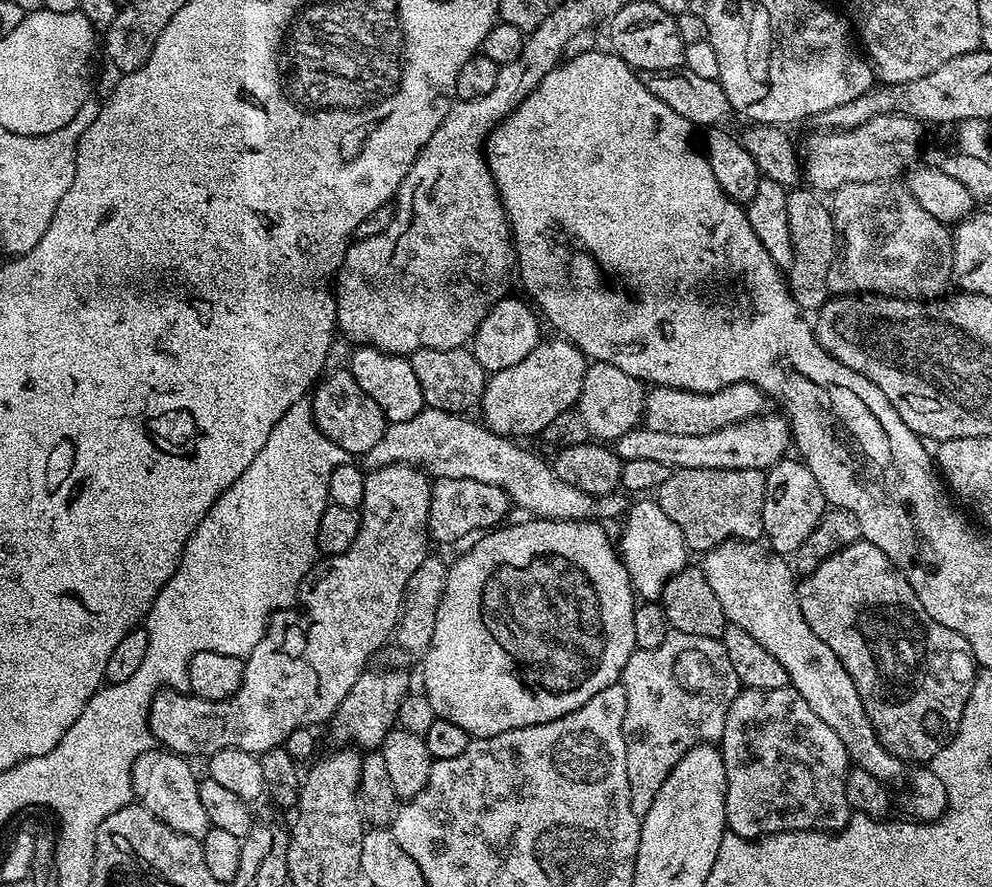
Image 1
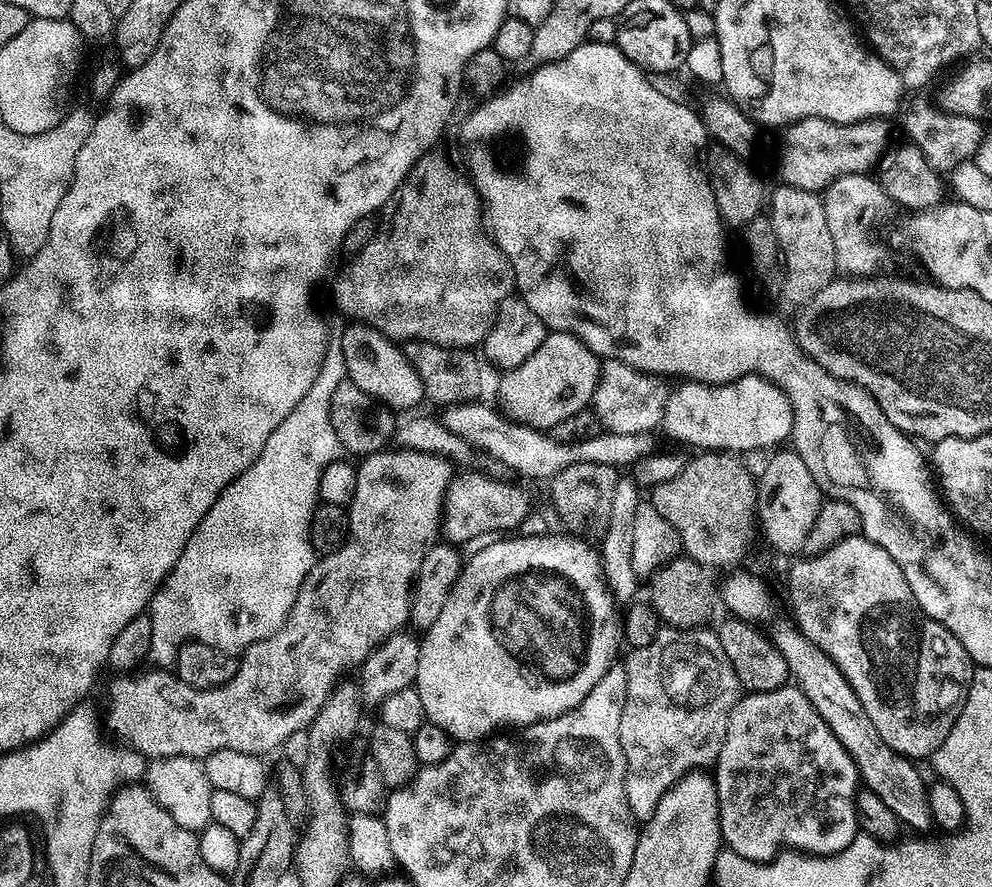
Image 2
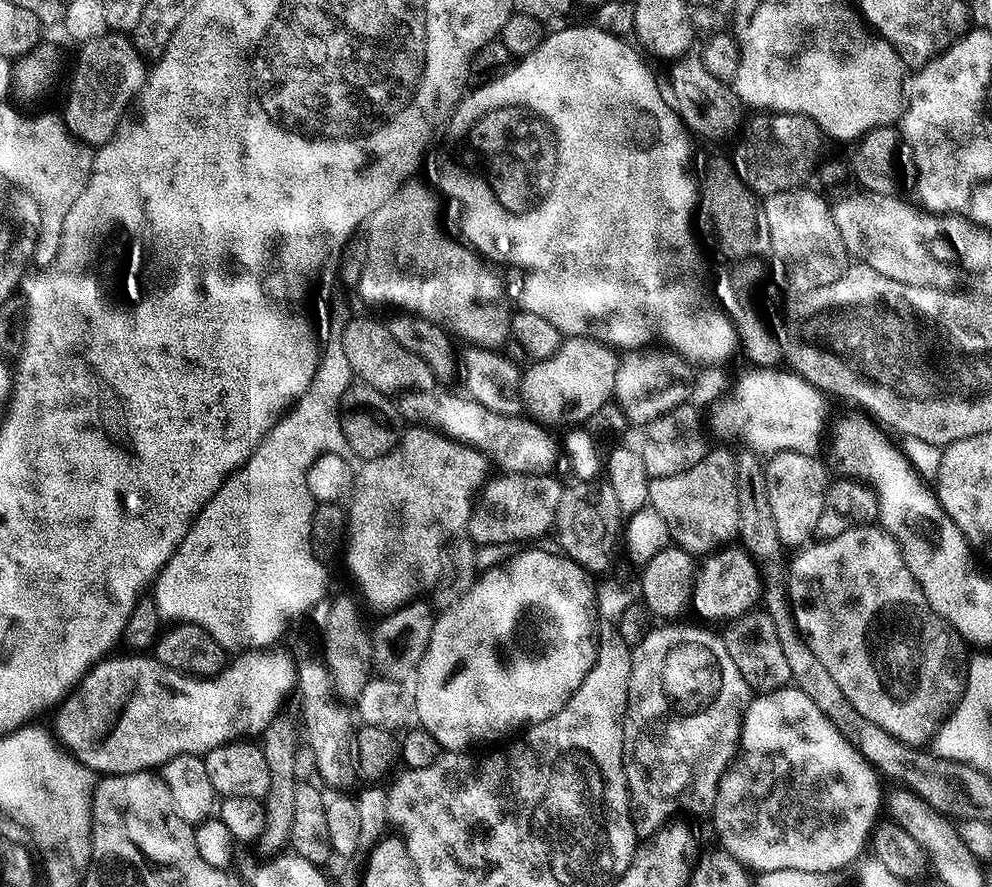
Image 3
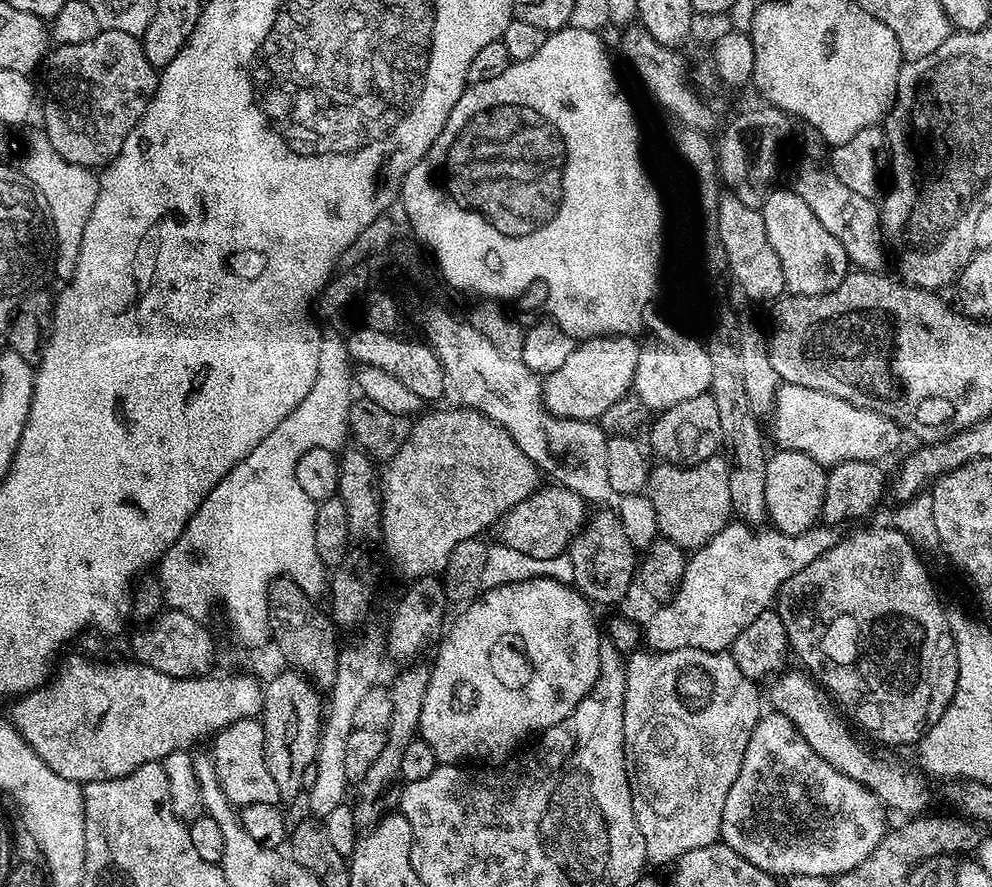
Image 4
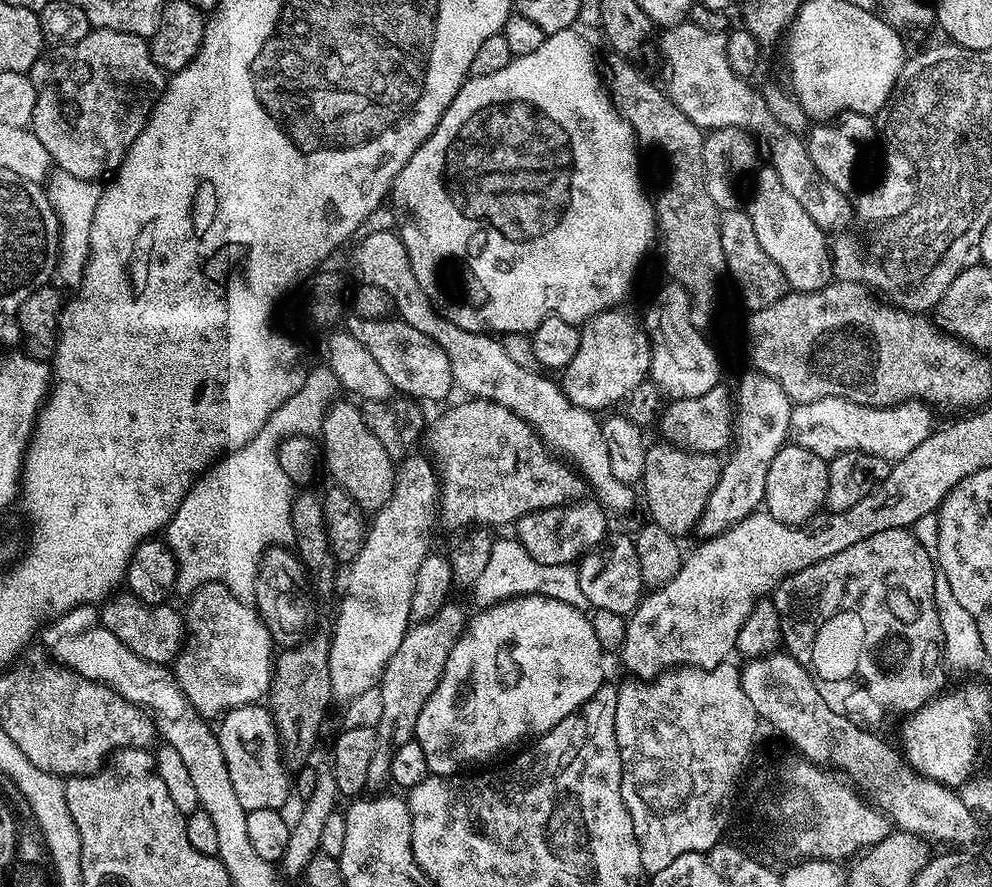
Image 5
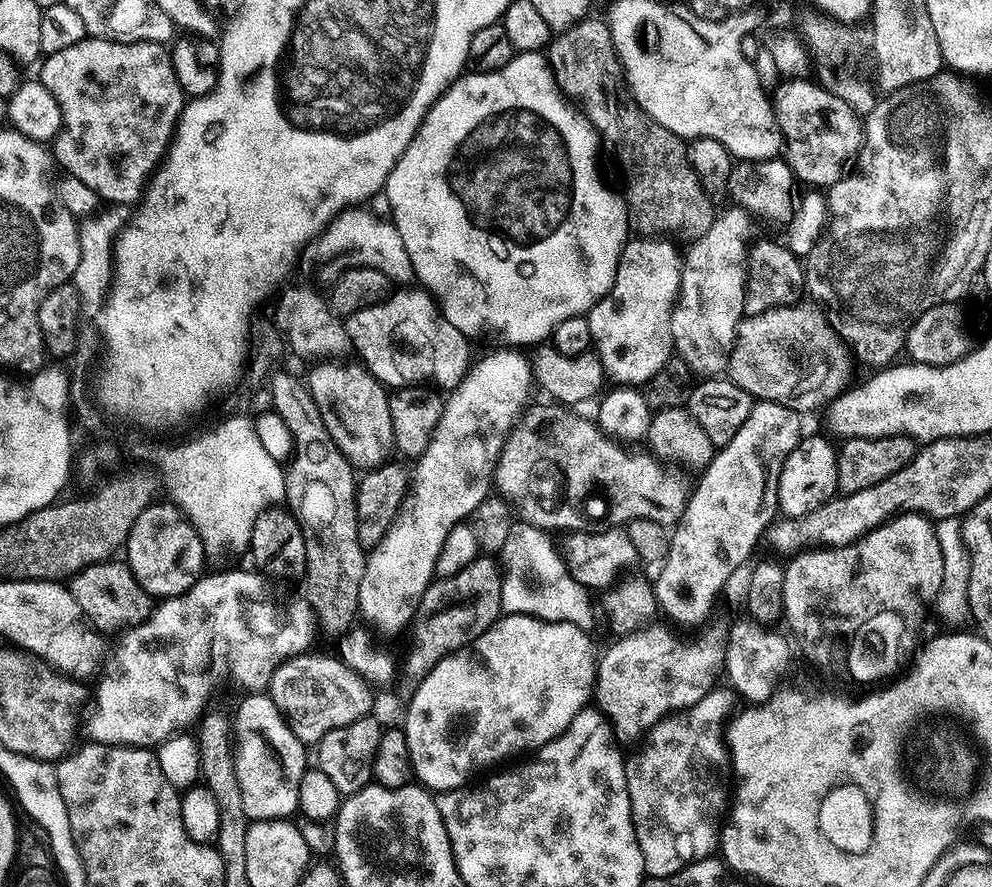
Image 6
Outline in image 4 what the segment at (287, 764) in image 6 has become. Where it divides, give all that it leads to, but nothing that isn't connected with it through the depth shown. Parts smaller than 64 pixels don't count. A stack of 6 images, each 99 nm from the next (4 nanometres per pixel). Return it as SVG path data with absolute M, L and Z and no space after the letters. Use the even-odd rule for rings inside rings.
M259 719L234 722L215 733L212 742L210 755L214 762L214 770L218 774L218 782L222 786L222 790L231 804L243 806L254 802L274 805L281 803L282 797L278 785L275 784L270 770L266 770L264 725Z

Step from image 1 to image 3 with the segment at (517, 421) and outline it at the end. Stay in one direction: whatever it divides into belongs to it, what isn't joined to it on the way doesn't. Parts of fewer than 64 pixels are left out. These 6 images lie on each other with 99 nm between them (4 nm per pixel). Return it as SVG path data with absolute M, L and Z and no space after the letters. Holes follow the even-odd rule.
M589 336L567 337L553 356L529 363L518 380L520 400L529 417L537 424L583 425L599 408L613 399L612 386L618 356L607 344L600 344Z

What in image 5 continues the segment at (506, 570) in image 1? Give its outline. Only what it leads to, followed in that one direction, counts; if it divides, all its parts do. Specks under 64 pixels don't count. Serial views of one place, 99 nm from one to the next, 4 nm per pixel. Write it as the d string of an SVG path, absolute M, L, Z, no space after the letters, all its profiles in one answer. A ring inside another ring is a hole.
M513 596L510 600L503 600L500 604L493 604L475 613L477 616L467 621L464 633L456 640L456 644L450 650L450 658L444 667L442 678L430 694L426 706L422 706L422 714L418 714L418 726L414 739L418 746L422 746L426 754L429 773L438 776L454 776L461 771L460 764L484 764L495 756L500 756L511 744L524 740L527 736L539 738L545 732L552 731L559 726L572 712L578 711L589 698L605 683L604 659L605 653L601 651L598 638L594 634L594 626L591 619L581 609L570 606L566 602L558 602L549 596Z

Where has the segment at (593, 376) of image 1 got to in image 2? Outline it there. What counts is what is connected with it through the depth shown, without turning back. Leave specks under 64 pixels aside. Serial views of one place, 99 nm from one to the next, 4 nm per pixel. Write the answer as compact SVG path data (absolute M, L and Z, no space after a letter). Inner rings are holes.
M604 360L591 407L607 431L614 434L651 433L661 427L670 393L670 384L660 374L643 372L621 360Z

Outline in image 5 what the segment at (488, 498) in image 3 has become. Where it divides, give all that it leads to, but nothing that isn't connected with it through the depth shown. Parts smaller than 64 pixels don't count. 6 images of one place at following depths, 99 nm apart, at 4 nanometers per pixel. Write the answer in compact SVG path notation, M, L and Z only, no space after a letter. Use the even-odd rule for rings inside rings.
M591 499L590 501L583 500L567 502L550 508L539 508L536 512L521 516L514 524L515 539L520 541L520 545L531 556L543 564L568 566L579 561L589 550L603 544L610 532L607 520L609 517L605 509Z

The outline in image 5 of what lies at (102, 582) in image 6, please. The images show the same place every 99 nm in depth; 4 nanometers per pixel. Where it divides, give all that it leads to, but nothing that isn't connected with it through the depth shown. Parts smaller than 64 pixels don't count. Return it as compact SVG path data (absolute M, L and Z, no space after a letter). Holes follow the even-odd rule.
M124 590L103 601L98 620L106 626L106 630L110 630L110 634L114 634L114 638L118 638L118 642L134 650L134 654L155 664L168 666L181 655L180 647L186 641L185 617L179 611L176 613L170 605L168 602L143 604L137 596Z

